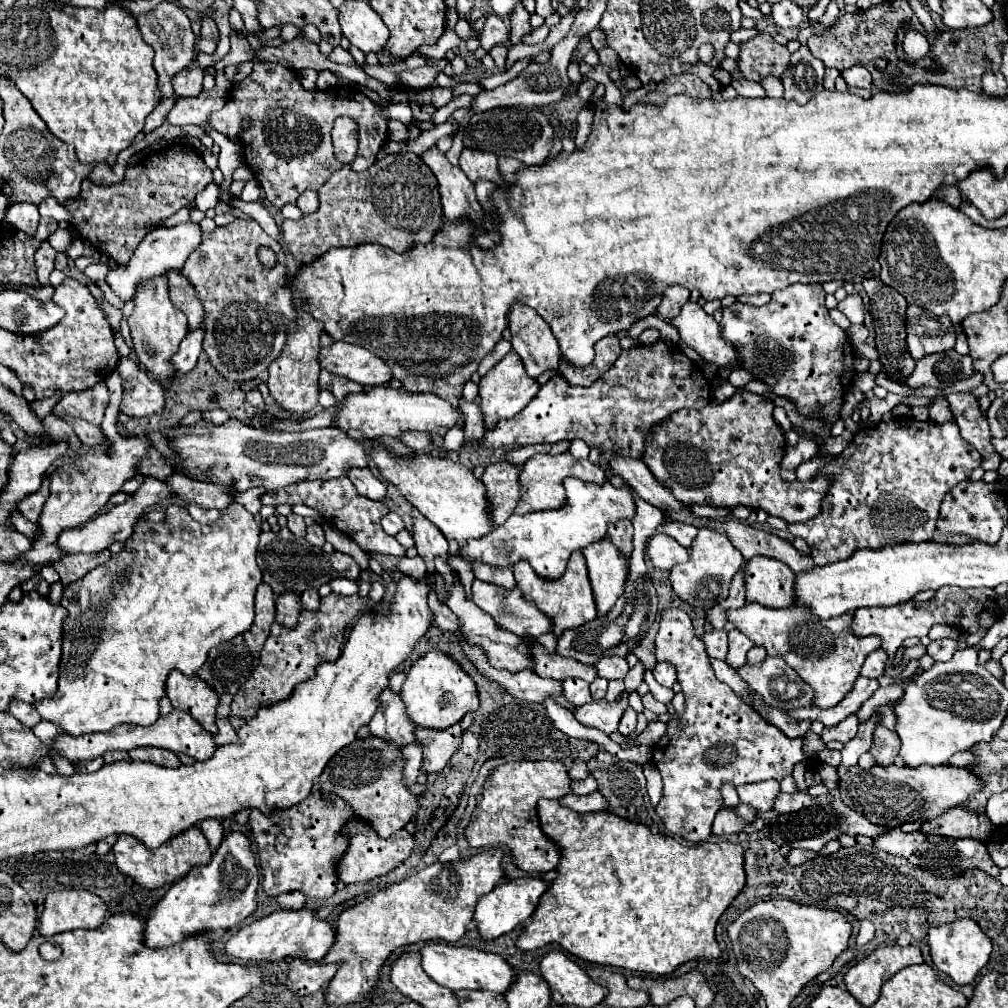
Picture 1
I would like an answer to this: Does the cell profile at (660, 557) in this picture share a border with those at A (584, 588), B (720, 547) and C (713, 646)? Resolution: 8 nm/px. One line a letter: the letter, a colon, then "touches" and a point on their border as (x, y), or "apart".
A: apart
B: touches (681, 562)
C: apart

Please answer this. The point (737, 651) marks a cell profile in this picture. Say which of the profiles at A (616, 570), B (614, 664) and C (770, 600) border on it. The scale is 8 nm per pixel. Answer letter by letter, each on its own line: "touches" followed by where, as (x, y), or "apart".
A: apart
B: apart
C: apart

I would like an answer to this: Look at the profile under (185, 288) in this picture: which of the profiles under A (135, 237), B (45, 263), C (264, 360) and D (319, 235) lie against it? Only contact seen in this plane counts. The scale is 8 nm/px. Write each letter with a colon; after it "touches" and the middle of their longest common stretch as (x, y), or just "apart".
A: apart
B: apart
C: touches (195, 291)
D: apart

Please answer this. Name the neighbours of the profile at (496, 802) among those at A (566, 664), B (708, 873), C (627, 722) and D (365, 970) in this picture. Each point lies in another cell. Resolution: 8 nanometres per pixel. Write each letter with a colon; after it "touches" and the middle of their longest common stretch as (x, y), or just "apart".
A: apart
B: touches (541, 828)
C: apart
D: touches (493, 848)

